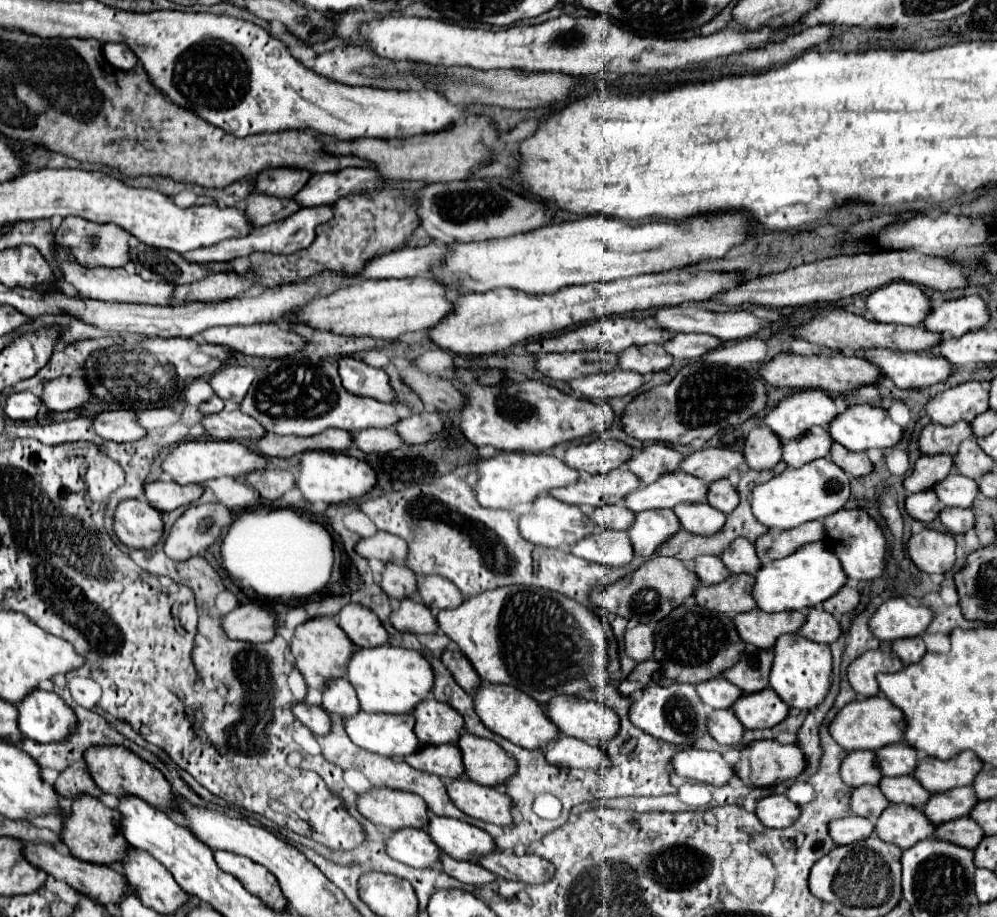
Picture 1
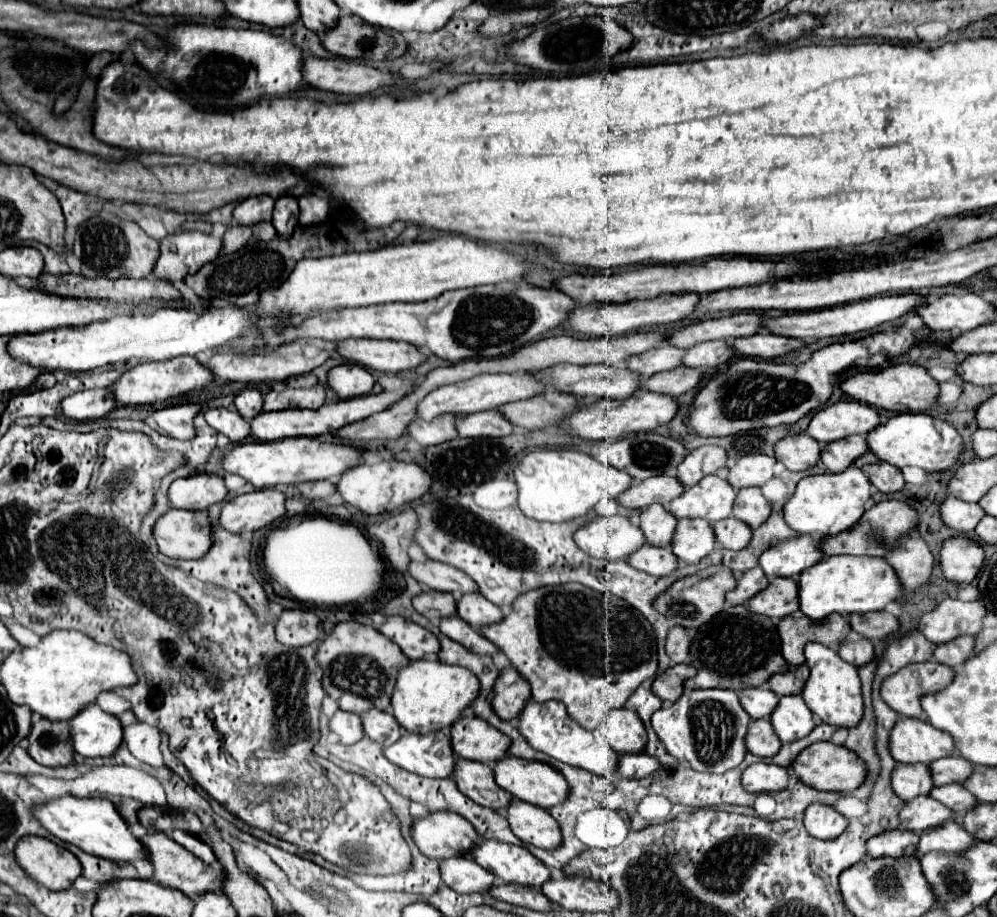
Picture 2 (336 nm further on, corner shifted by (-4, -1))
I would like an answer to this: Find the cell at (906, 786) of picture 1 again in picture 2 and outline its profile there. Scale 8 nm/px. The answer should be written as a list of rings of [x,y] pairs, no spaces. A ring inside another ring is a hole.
[[[949,784],[931,790],[931,796],[941,804],[957,810],[957,814],[965,814],[977,806],[977,798],[963,784]]]

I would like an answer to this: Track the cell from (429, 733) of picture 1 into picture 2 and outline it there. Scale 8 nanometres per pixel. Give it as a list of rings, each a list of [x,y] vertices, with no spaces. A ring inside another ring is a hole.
[[[459,718],[451,728],[451,742],[455,754],[467,760],[477,760],[483,764],[495,764],[509,754],[511,738],[495,730],[481,718]]]

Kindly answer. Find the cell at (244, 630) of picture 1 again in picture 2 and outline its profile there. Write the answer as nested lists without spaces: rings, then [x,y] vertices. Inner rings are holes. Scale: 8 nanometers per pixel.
[[[285,610],[275,626],[277,640],[285,646],[309,646],[313,644],[321,632],[321,620],[309,610]]]

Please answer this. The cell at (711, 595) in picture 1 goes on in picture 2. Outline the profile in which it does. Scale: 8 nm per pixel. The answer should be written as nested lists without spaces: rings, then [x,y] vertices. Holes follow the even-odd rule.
[[[775,578],[761,594],[753,596],[749,610],[755,614],[765,614],[769,618],[781,620],[799,610],[797,602],[797,582],[793,578]]]

